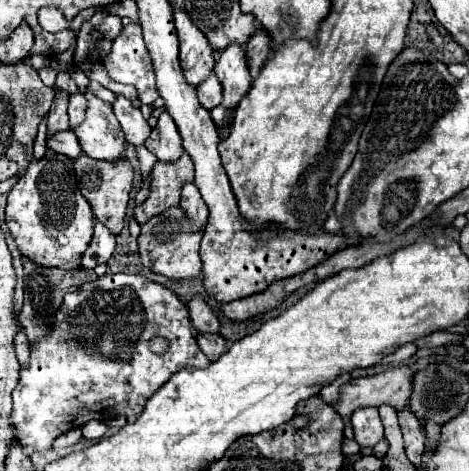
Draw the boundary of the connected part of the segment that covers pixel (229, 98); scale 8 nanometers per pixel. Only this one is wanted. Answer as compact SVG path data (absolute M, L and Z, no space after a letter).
M230 44L222 54L218 54L214 74L218 76L224 90L224 100L218 106L222 110L222 120L214 118L214 124L222 128L232 122L238 102L242 100L242 96L246 96L246 92L252 86L252 78L246 68L244 48L238 44Z

